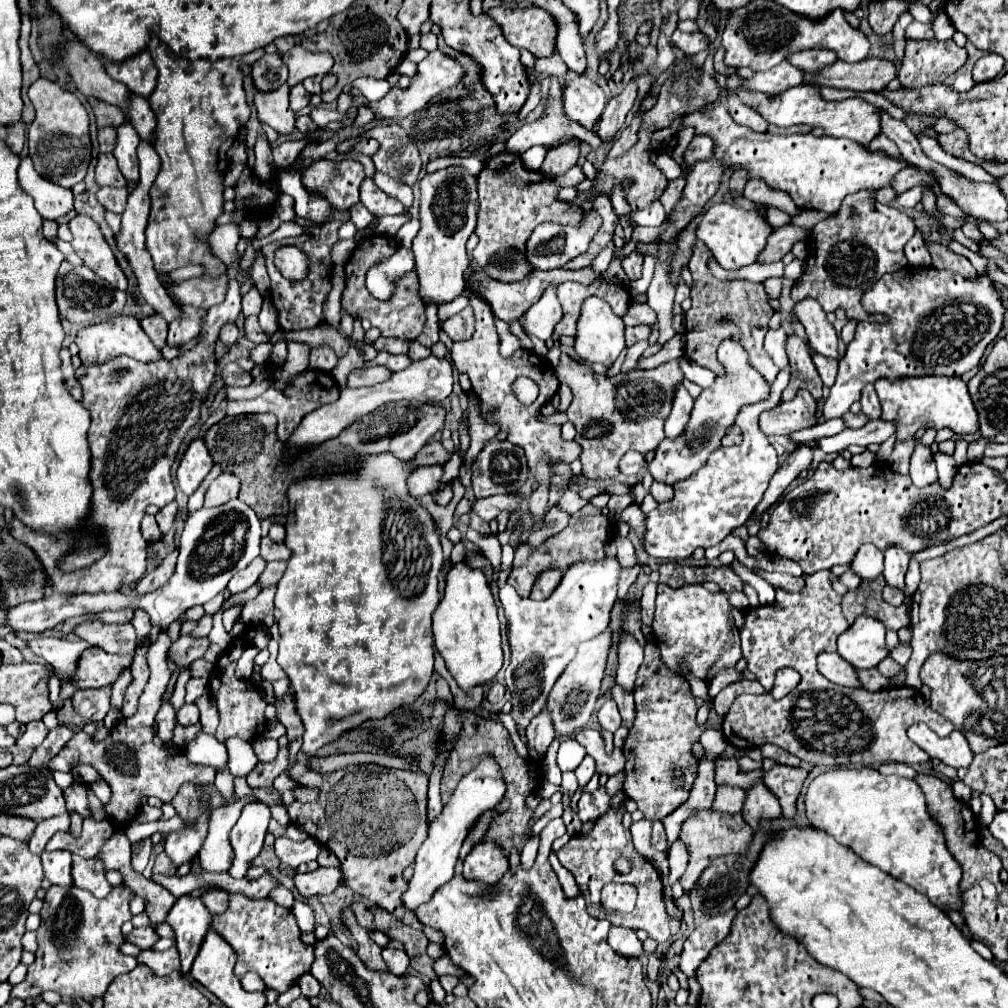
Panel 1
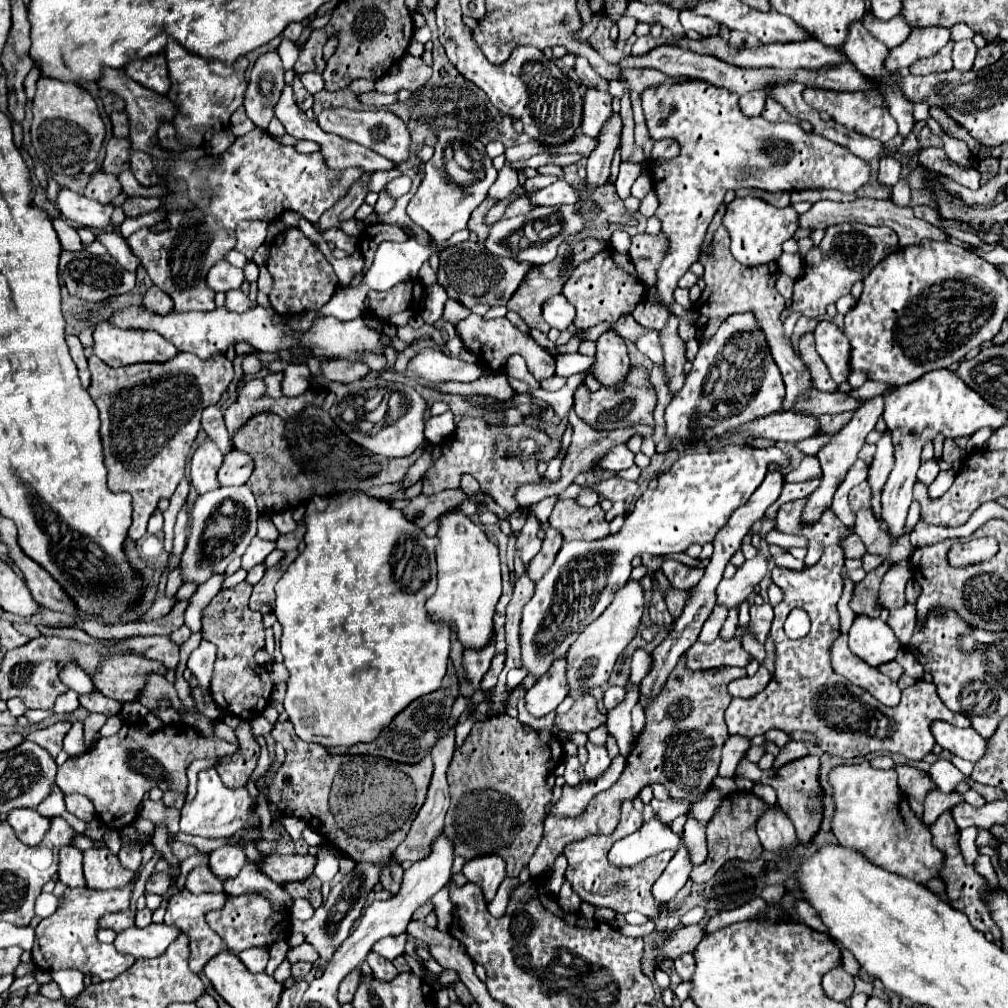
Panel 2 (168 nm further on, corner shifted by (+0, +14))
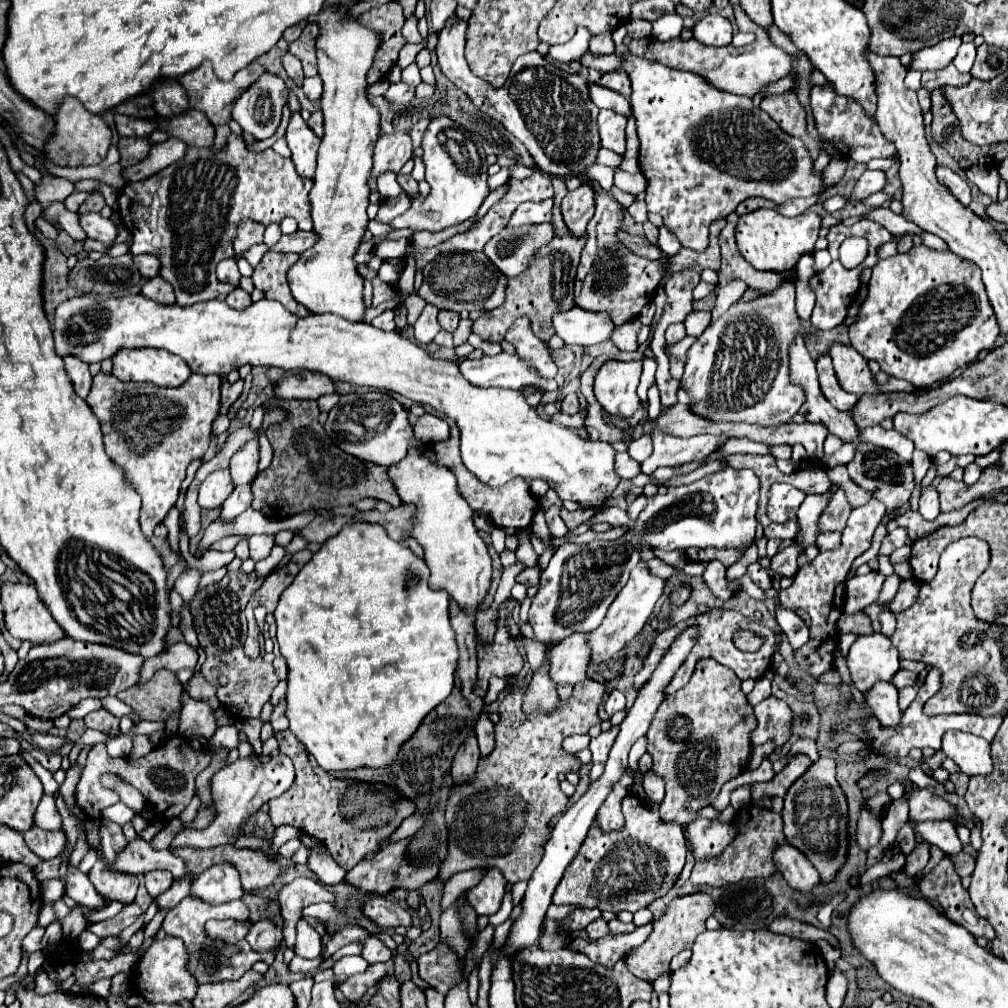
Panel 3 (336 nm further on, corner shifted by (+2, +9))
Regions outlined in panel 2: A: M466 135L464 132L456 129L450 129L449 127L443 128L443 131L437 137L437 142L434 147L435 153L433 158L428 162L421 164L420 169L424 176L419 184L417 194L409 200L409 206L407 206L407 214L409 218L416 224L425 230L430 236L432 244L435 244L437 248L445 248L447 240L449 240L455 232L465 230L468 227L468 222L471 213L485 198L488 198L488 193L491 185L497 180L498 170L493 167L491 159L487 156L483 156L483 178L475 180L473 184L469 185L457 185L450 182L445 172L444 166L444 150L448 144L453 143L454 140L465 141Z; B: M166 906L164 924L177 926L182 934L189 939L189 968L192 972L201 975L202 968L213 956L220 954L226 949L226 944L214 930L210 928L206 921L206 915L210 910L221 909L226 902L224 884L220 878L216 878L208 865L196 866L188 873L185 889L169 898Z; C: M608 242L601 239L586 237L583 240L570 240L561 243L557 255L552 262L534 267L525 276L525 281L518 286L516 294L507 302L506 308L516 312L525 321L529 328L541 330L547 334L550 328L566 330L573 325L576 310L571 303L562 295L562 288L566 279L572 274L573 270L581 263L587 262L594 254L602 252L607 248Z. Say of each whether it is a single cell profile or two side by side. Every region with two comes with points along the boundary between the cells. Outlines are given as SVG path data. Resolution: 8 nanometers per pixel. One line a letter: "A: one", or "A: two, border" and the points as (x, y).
A: one
B: two, border (185, 889), (192, 893), (224, 891)
C: two, border (561, 293), (553, 294), (541, 305), (541, 315), (550, 327)

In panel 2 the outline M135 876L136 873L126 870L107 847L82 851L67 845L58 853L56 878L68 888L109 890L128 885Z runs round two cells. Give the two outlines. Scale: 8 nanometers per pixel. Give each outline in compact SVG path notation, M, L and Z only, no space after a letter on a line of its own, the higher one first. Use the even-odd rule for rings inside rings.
M72 845L62 846L58 853L56 878L68 888L86 887L82 861L82 850Z
M107 847L83 850L82 858L86 887L95 890L119 888L128 885L136 876L135 872L126 870Z

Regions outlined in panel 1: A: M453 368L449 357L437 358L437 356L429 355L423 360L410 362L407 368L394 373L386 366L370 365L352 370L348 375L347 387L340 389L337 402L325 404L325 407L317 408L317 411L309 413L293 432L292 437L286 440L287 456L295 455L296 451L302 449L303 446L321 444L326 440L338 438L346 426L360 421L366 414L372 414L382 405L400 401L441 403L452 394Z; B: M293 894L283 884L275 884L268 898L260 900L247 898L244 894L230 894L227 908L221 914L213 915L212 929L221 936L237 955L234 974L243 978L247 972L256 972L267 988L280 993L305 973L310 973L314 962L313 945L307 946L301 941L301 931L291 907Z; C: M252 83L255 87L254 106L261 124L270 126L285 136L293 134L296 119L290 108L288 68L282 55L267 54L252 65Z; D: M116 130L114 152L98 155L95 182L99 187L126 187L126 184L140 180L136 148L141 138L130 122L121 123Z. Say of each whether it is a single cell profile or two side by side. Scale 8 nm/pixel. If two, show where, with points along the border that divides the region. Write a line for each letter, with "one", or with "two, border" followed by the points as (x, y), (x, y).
A: two, border (392, 373), (384, 381), (374, 385), (347, 387)
B: two, border (268, 898), (279, 904), (289, 908)
C: two, border (286, 83), (283, 83), (276, 90), (255, 91)
D: two, border (113, 153), (121, 174), (128, 182)

